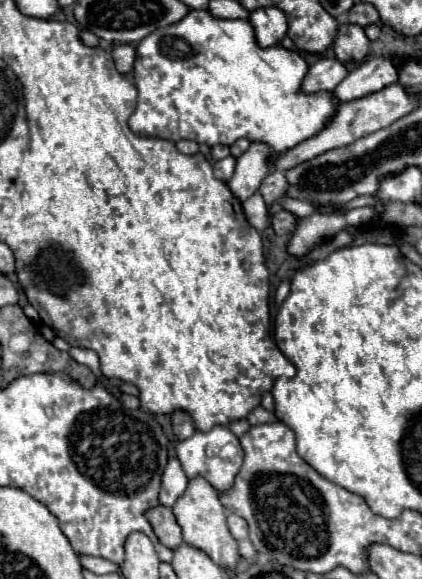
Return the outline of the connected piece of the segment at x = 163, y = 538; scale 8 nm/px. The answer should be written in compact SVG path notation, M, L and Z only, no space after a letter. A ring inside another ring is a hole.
M158 504L154 508L148 508L144 516L152 524L154 534L158 536L158 540L164 546L174 550L174 548L178 548L184 542L182 540L182 530L180 530L180 526L178 526L178 522L176 522L176 518L174 518L174 514L172 514L172 510L168 506Z

